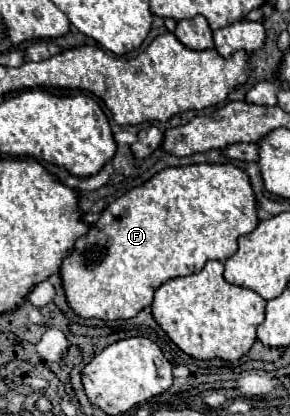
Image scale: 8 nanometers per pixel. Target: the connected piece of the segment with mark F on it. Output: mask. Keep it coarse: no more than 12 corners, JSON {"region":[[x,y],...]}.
{"region":[[233,164],[169,166],[63,260],[69,306],[127,320],[257,228]]}

